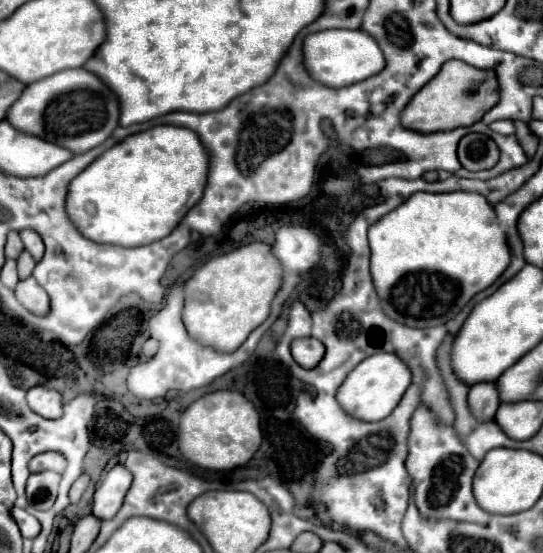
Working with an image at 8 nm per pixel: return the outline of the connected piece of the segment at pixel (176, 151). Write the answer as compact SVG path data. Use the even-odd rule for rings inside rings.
M153 126L145 132L133 134L119 144L105 150L83 172L79 172L67 190L65 210L79 234L97 244L113 246L143 246L165 238L203 196L207 182L209 156L197 134L179 126Z

